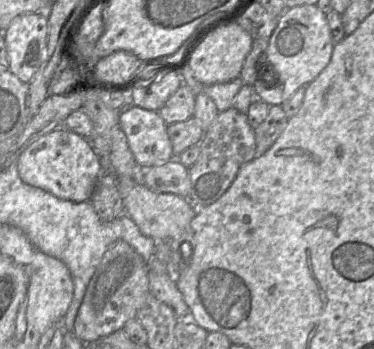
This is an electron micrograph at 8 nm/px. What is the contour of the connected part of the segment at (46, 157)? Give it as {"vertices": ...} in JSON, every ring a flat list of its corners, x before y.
{"vertices":[[63,127,39,137,27,146,17,159,17,169,24,183,73,202,90,200,102,174,100,160,88,139]]}

